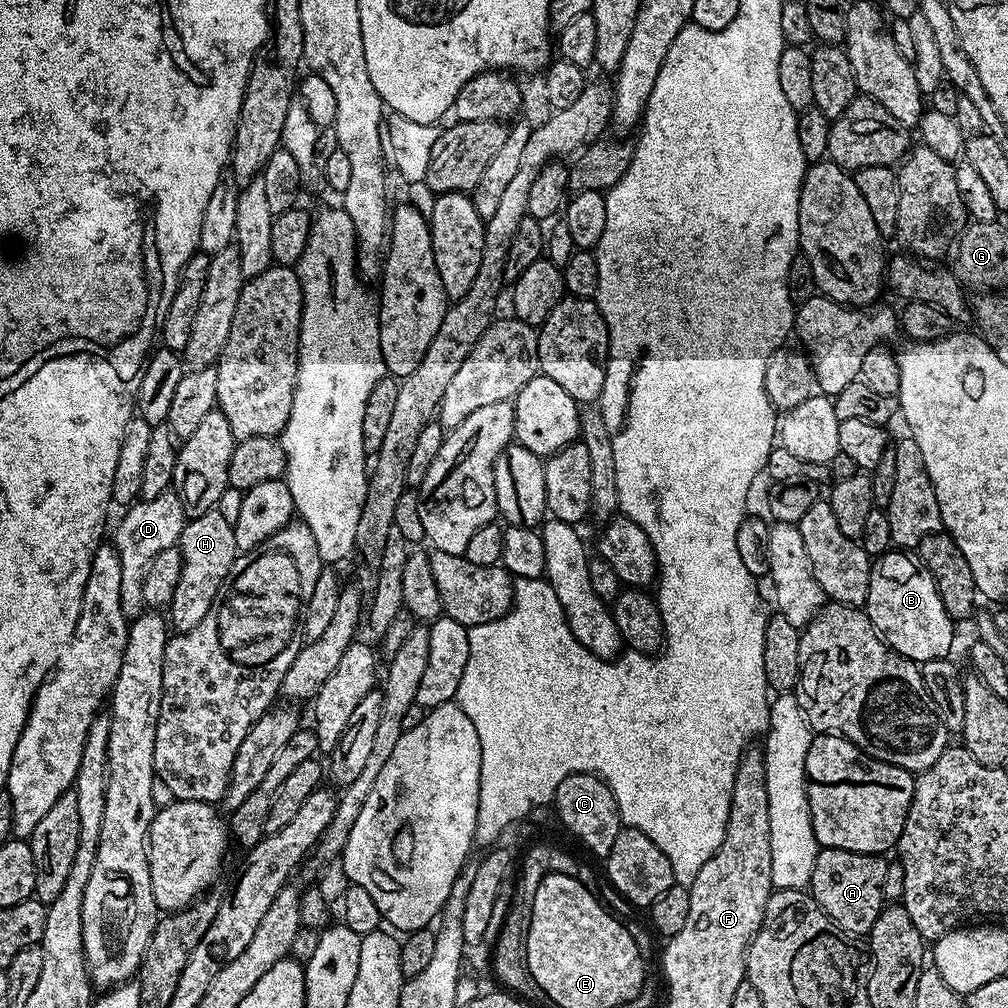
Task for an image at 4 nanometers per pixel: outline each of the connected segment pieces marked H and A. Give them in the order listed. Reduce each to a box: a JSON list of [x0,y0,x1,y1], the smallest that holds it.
[[170,510,238,633],[810,848,889,937]]

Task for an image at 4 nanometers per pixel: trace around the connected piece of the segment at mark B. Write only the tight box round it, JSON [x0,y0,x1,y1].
[866,550,954,660]

